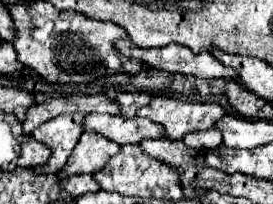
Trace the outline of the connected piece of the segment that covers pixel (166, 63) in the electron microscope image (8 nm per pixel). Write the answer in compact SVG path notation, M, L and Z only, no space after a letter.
M118 39L116 49L120 49L126 57L136 57L142 63L168 71L168 73L182 73L194 77L220 77L220 79L234 79L240 81L238 75L224 67L212 53L194 53L184 45L164 45L162 49L138 49L130 39Z

